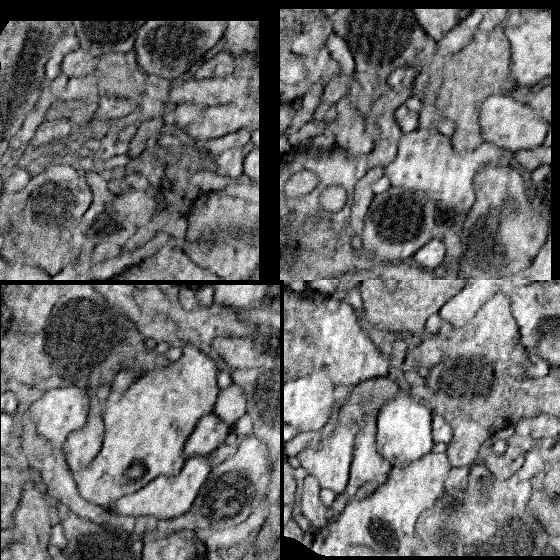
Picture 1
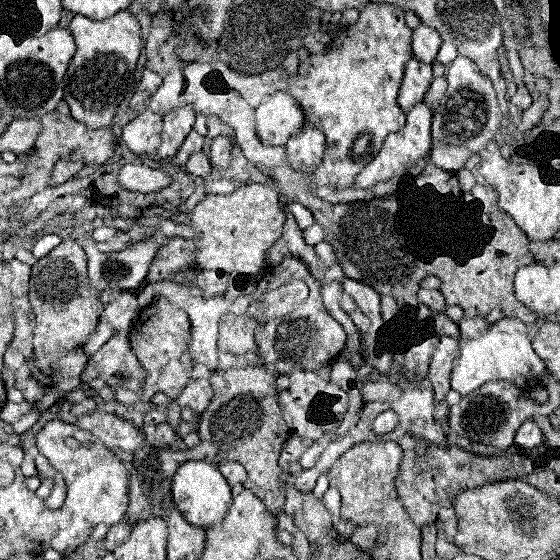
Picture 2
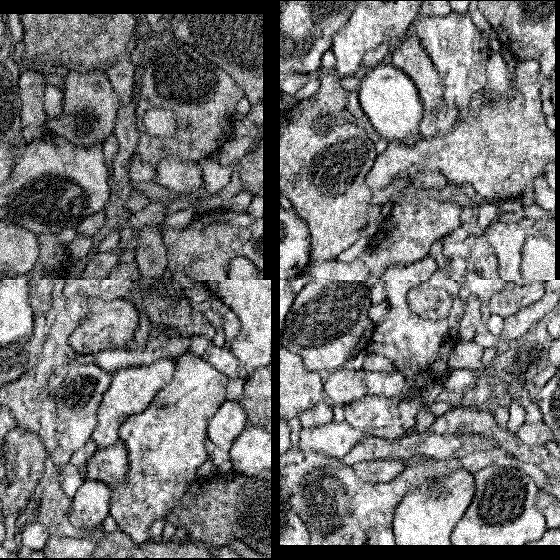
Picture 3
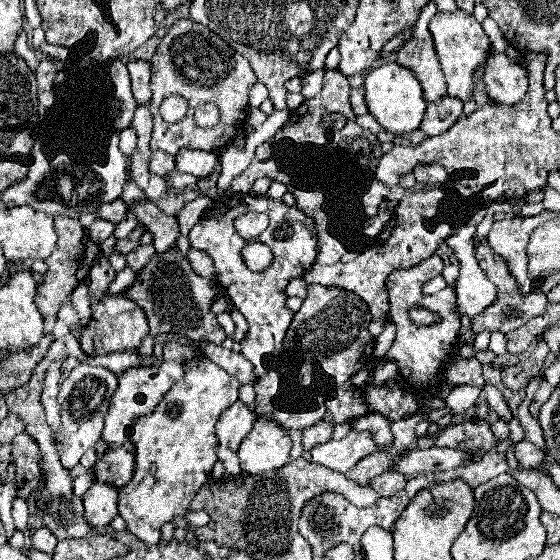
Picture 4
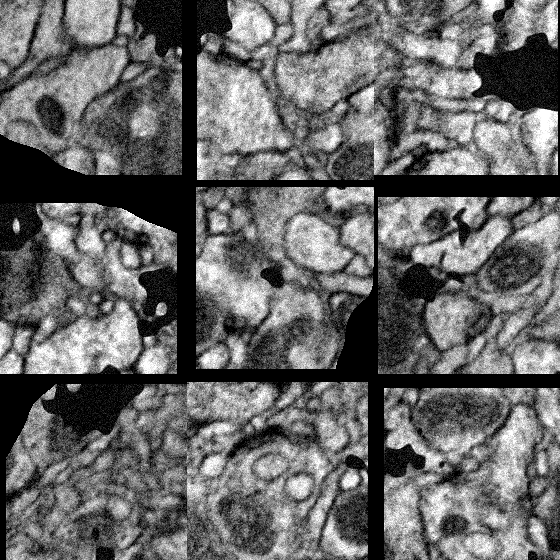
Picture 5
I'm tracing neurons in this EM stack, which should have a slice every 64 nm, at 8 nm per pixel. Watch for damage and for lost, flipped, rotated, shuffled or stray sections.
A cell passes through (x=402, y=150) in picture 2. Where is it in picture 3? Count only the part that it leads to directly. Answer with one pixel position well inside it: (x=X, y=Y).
(x=132, y=391)

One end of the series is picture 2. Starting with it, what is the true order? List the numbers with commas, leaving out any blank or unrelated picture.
2, 1, 5, 4, 3

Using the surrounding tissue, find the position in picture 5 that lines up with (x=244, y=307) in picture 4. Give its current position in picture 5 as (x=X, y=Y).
(x=521, y=472)

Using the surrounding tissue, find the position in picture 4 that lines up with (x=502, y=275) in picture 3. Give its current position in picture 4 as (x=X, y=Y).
(x=507, y=274)

